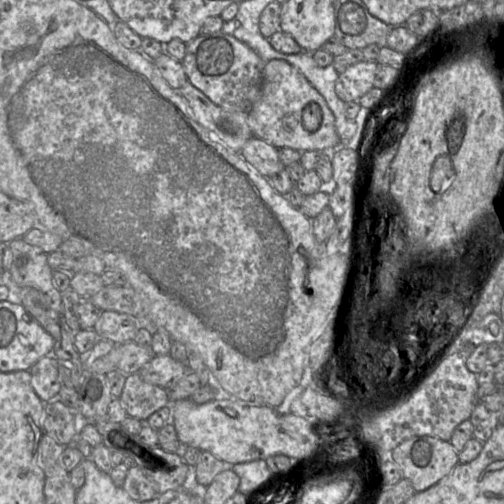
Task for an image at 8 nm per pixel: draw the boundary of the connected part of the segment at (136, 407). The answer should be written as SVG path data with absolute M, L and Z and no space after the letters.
M138 372L127 375L120 400L129 416L144 423L154 412L171 405L168 390L144 381Z

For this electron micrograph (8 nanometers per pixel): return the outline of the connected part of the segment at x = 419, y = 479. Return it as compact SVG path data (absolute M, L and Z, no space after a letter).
M414 436L401 442L391 451L391 457L401 470L403 478L412 483L416 493L436 485L459 464L459 452L450 441L432 436Z

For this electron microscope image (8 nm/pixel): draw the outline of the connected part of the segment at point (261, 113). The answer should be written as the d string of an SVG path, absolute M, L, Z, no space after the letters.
M272 59L265 63L261 95L247 114L247 125L252 136L264 140L277 149L332 152L341 147L335 128L335 116L324 97L300 70L285 60Z

